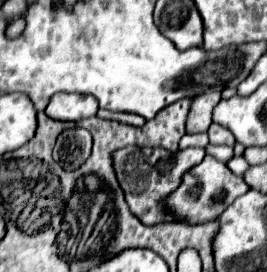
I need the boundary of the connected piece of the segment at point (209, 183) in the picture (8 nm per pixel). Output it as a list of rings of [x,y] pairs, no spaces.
[[[206,156],[196,168],[192,168],[190,172],[184,174],[180,188],[172,196],[168,196],[164,206],[170,212],[184,216],[186,222],[190,222],[190,224],[202,224],[202,222],[216,220],[216,216],[220,212],[224,212],[224,208],[228,208],[228,204],[232,204],[232,200],[236,200],[240,194],[244,194],[248,190],[250,188],[244,182],[244,178],[232,174],[224,162],[220,162],[212,156]]]

